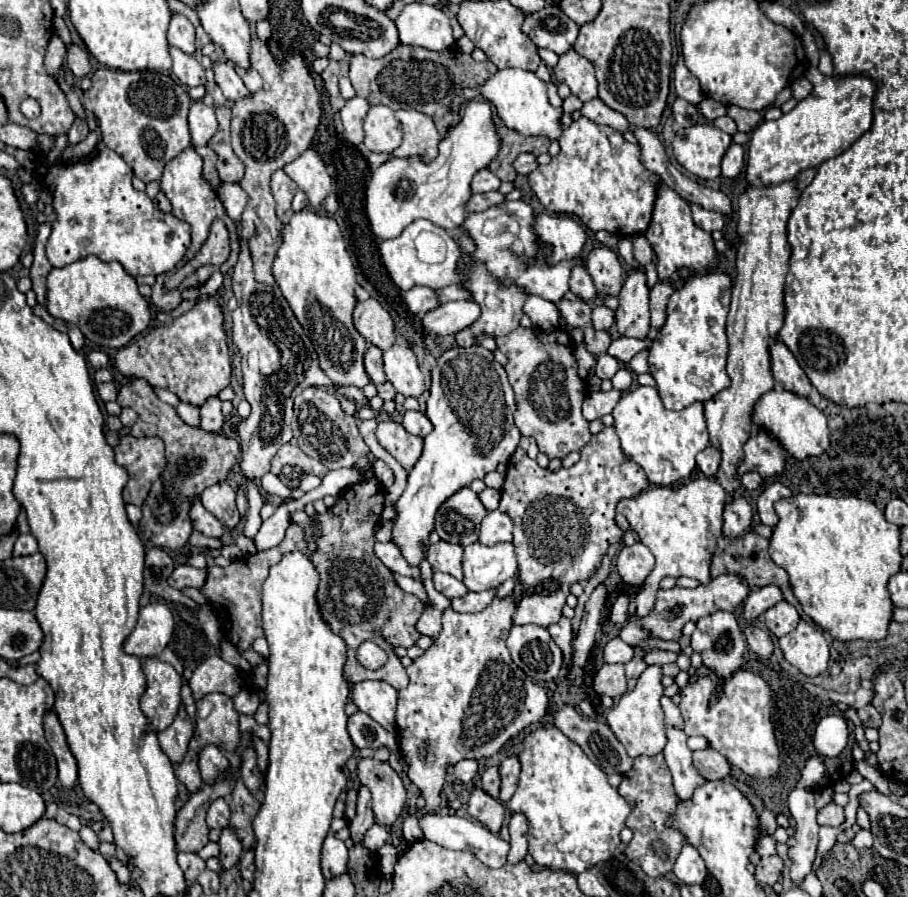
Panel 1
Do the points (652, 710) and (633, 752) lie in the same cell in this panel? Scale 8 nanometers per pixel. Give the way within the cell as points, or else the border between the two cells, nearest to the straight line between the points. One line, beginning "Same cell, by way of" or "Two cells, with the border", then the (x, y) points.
Same cell, by way of (637, 737)

